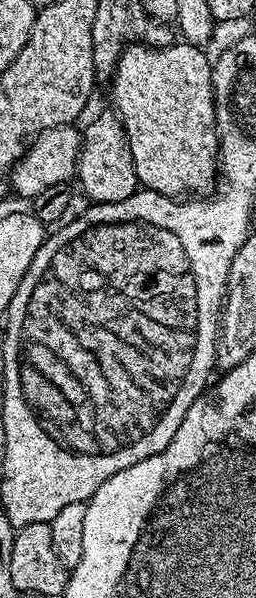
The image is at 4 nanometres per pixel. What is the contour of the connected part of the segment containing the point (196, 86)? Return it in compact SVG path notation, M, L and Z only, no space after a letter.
M176 43L164 49L152 49L149 45L128 45L127 50L121 55L119 66L115 69L113 84L110 86L110 88L112 87L111 97L115 100L113 109L123 120L125 135L133 155L133 167L137 167L137 179L144 190L176 199L182 198L184 195L203 195L214 190L211 188L215 185L215 177L217 181L217 162L220 160L220 155L219 138L215 128L215 91L211 87L213 61L210 56L207 58L203 52L204 50L200 46L186 43Z

